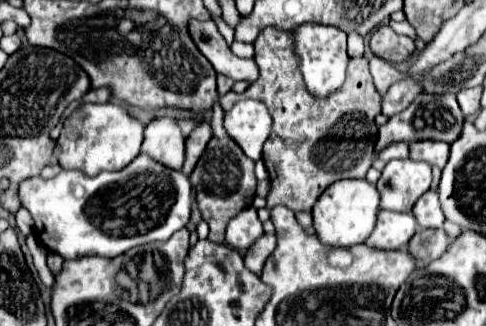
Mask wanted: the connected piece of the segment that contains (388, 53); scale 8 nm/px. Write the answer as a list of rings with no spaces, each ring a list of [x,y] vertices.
[[[380,26],[372,32],[370,50],[374,56],[384,58],[386,62],[404,62],[416,50],[416,44],[408,36],[396,34],[390,26]]]

